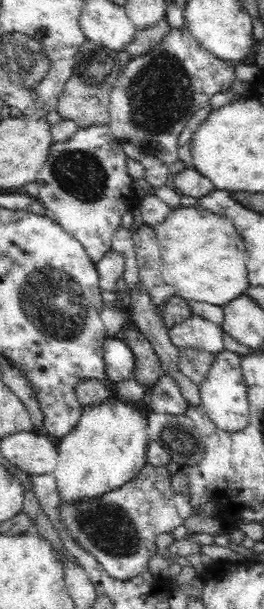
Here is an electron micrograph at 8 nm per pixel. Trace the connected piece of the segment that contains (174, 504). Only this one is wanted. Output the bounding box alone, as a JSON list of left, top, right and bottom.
[60,464,193,580]

